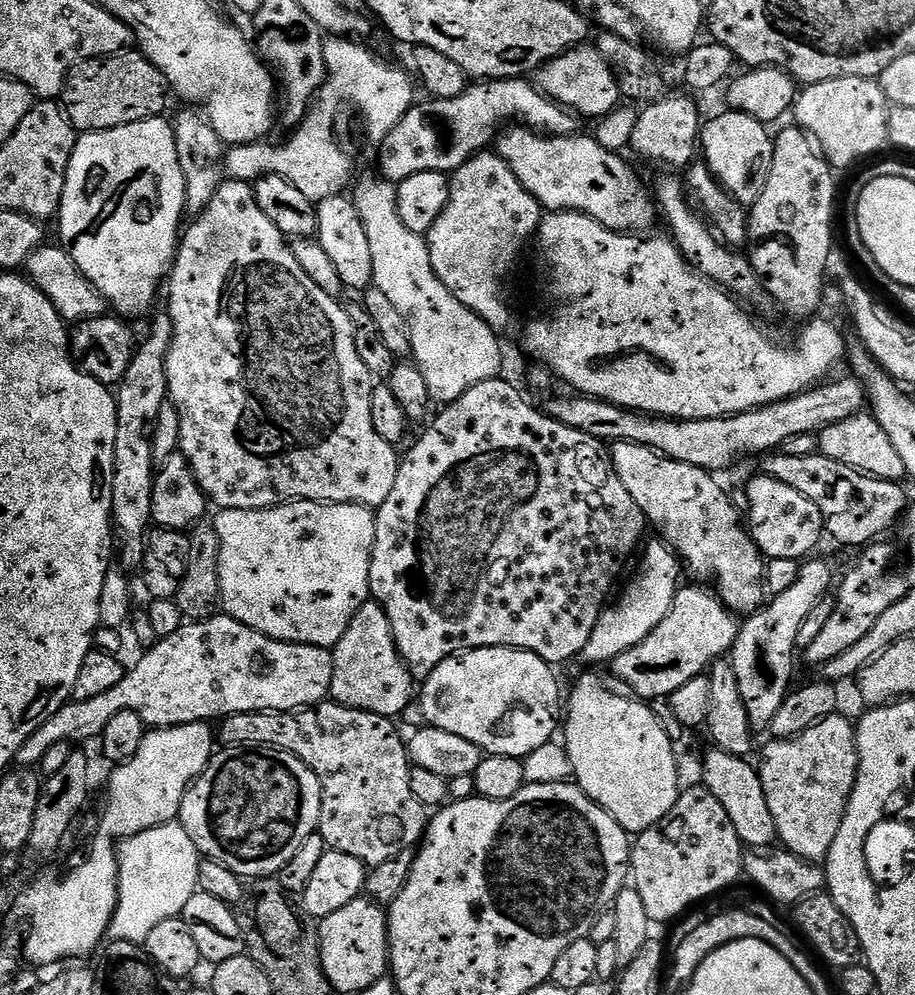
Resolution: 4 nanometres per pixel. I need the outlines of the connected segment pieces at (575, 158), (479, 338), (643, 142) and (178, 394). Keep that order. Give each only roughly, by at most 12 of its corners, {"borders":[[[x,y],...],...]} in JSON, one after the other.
{"borders":[[[499,133],[495,151],[548,212],[640,234],[653,197],[595,135]],[[354,184],[372,283],[437,405],[501,375],[501,337],[434,274],[396,184]],[[680,92],[639,109],[631,151],[668,170],[697,159],[700,108]],[[225,179],[166,280],[220,510],[390,498],[347,307]]]}

